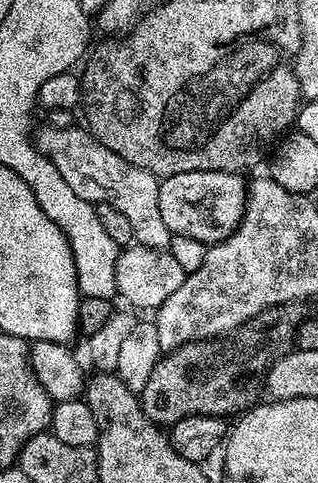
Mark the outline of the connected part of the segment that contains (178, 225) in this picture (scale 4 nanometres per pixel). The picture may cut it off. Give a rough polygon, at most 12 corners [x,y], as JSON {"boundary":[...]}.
{"boundary":[[197,170],[159,182],[172,234],[200,240],[211,204],[244,204],[237,172]]}

